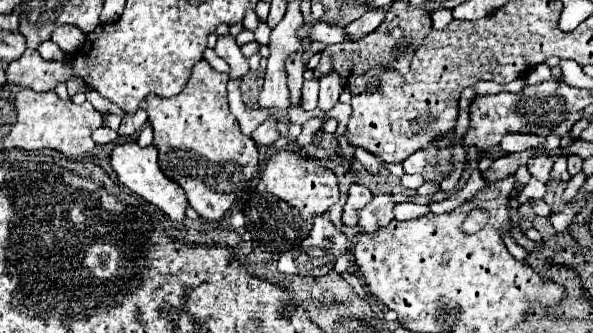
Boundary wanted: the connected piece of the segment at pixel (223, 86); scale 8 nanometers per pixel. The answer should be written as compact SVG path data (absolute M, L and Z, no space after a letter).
M209 61L195 63L183 91L175 97L147 95L145 111L155 133L161 171L179 183L191 207L207 221L223 217L237 193L247 185L259 165L259 151L249 135L243 135L227 103L227 75L213 71Z

